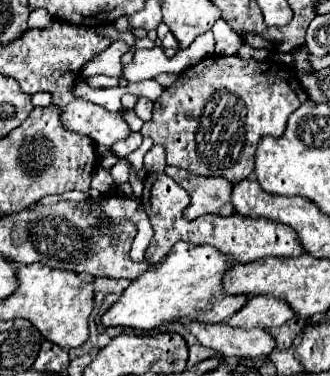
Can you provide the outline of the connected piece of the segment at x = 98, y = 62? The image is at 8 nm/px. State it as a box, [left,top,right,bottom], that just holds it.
[82,41,128,87]

